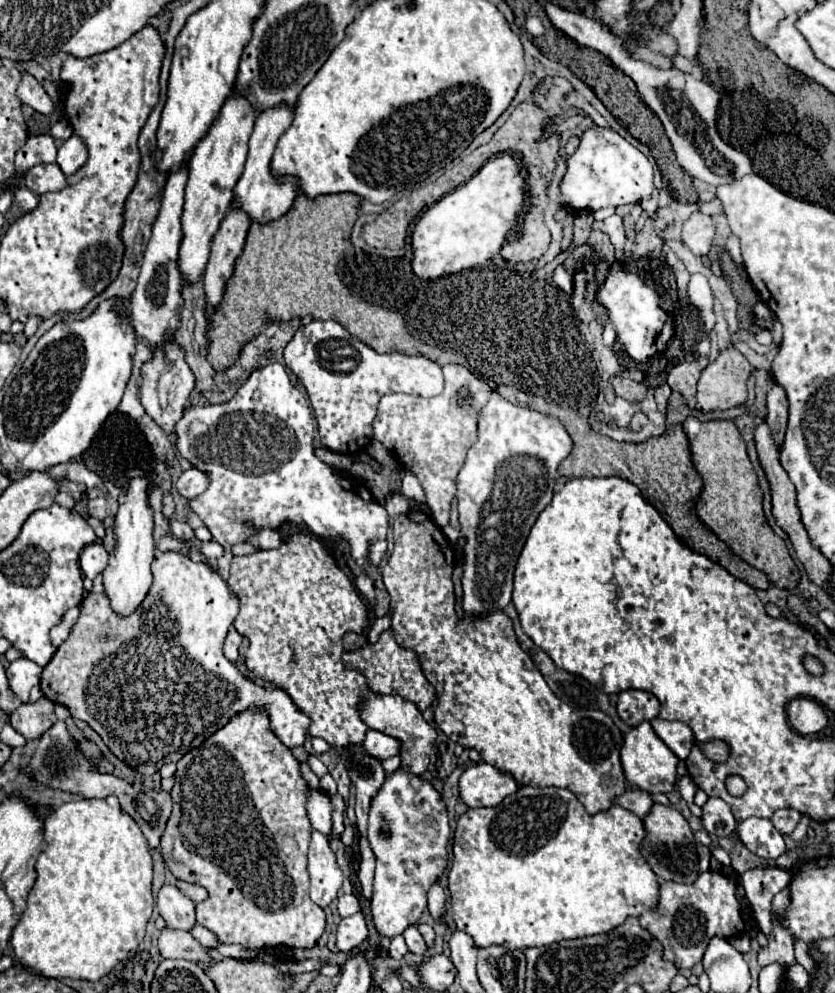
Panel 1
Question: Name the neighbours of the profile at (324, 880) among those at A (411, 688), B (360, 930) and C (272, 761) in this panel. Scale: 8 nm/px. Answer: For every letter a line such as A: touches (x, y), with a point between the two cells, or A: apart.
A: apart
B: apart
C: touches (308, 874)

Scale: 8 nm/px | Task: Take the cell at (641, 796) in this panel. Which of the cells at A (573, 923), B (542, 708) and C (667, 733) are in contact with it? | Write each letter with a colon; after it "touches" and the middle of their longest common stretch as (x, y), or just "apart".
A: touches (629, 810)
B: touches (618, 795)
C: apart

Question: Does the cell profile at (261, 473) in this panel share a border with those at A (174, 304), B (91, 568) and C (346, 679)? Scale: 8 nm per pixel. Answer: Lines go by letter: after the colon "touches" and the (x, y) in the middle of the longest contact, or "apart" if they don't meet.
A: touches (178, 420)
B: apart
C: touches (316, 536)

